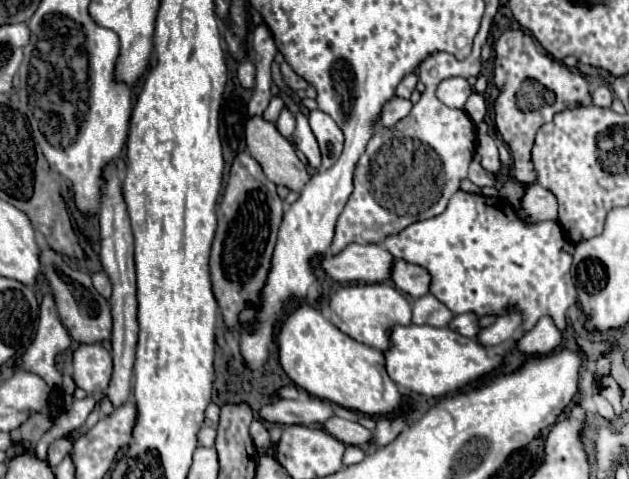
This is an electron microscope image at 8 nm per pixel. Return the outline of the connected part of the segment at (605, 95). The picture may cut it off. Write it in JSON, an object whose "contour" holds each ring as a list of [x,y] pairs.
{"contour":[[[597,87],[597,89],[593,89],[591,97],[593,97],[593,103],[599,105],[599,107],[609,107],[611,101],[613,101],[613,95],[611,95],[611,91],[609,91],[607,87]]]}

